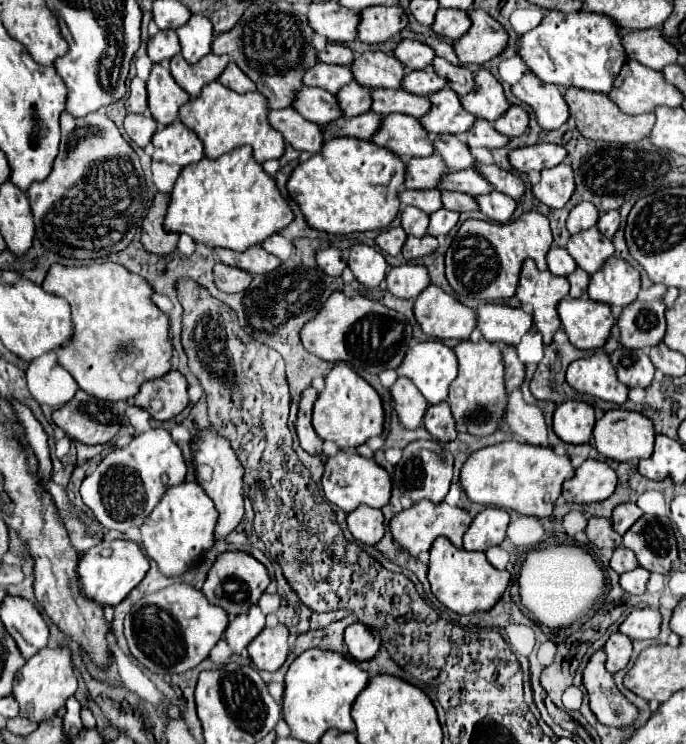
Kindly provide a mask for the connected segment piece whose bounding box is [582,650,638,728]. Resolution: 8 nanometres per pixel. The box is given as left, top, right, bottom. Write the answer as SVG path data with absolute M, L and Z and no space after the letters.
M598 650L590 656L588 666L584 668L584 688L590 698L590 708L596 718L606 726L626 726L632 724L638 716L636 706L632 706L616 688L612 674L604 668L606 652Z

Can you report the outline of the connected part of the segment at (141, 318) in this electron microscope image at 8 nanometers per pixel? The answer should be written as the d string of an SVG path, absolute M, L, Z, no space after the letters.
M112 262L78 266L78 268L54 264L48 270L48 276L42 288L50 294L62 296L72 306L74 336L66 346L62 346L56 352L56 356L84 392L104 400L128 400L136 396L136 392L146 380L160 378L172 370L172 364L170 364L172 344L168 336L168 328L170 328L168 316L164 316L164 312L152 302L154 290L138 274L132 274L124 266L112 264Z

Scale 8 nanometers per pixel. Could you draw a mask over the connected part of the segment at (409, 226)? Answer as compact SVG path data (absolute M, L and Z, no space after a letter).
M406 206L404 212L402 212L402 228L404 228L406 234L418 236L418 238L424 236L428 222L430 222L430 216L426 212L420 212L418 208Z

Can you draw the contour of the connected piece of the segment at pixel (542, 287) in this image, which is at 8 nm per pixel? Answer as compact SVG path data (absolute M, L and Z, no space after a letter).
M526 260L520 272L520 284L516 290L516 298L526 304L534 314L534 324L544 338L544 344L552 342L556 330L560 330L560 318L556 312L558 302L568 294L568 280L536 268L534 260Z

